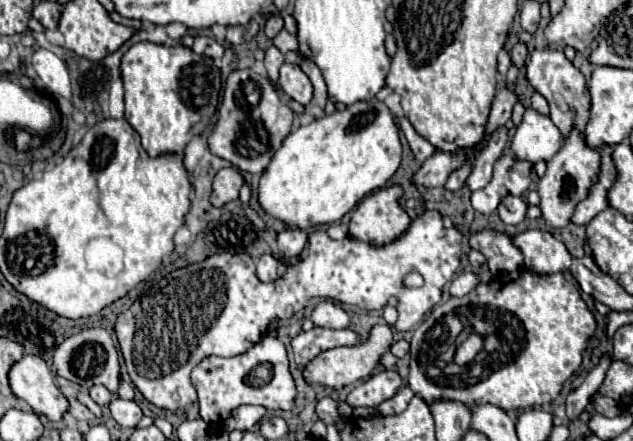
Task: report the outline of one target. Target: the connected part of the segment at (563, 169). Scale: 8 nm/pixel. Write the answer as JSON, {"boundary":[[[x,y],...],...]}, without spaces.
{"boundary":[[[571,129],[571,133],[563,139],[561,151],[547,163],[547,173],[539,179],[537,193],[541,197],[541,211],[549,225],[553,227],[565,227],[573,215],[575,205],[585,199],[595,175],[599,173],[599,153],[589,149],[577,129]]]}

